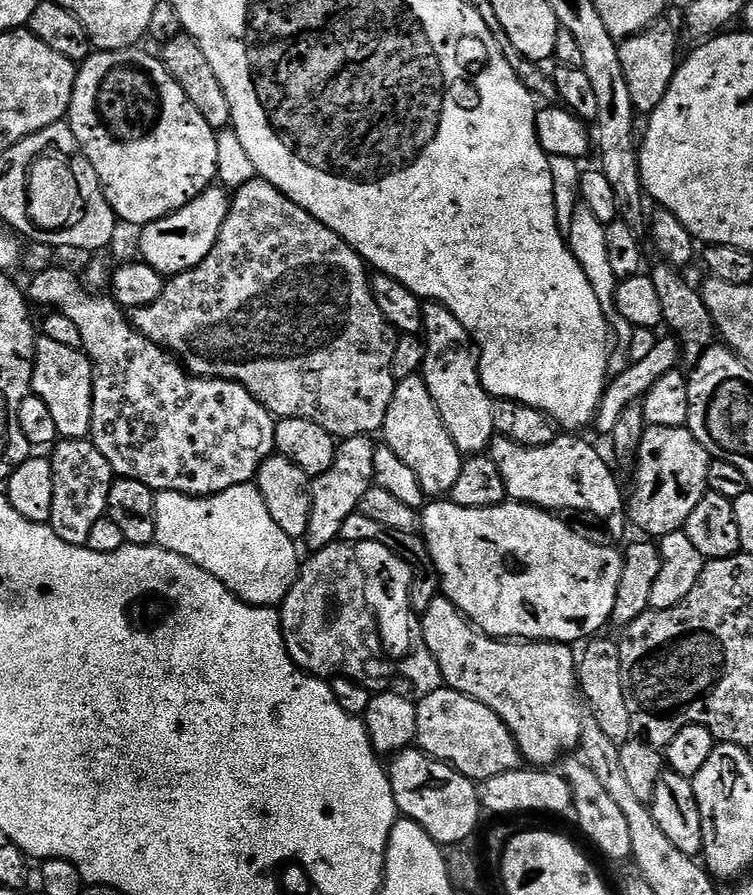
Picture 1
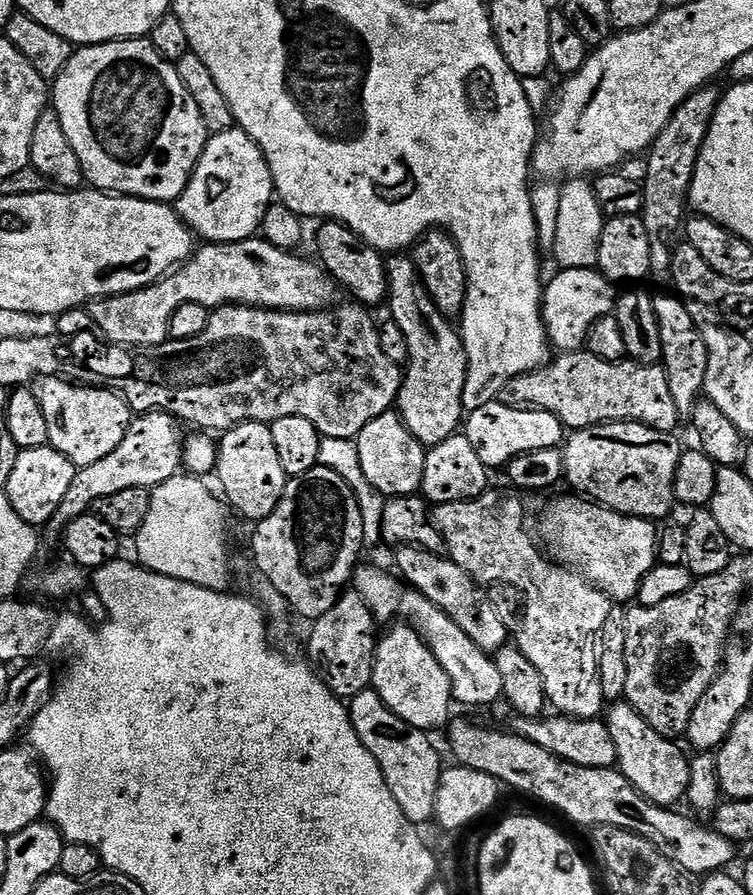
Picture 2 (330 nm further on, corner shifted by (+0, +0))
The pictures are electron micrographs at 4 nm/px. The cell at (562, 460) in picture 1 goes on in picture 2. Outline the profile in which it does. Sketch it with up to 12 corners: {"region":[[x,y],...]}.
{"region":[[499,402],[468,412],[462,435],[490,470],[560,448],[554,414]]}

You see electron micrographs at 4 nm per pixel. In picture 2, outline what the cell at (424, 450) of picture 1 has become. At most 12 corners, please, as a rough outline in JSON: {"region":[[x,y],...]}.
{"region":[[411,255],[387,257],[387,315],[406,334],[395,407],[431,446],[466,409],[464,337]]}

